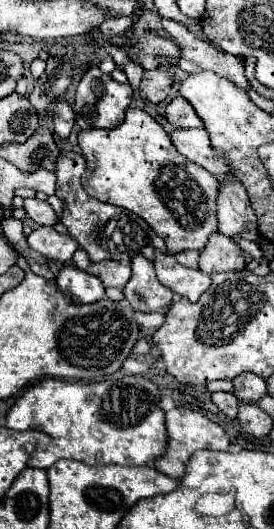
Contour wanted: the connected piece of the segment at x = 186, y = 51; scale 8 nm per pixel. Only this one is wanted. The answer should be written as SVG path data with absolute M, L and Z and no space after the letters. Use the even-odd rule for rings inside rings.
M169 18L162 19L162 27L180 44L182 58L178 60L176 68L180 68L188 74L212 70L218 76L232 80L240 90L248 90L248 80L244 76L244 60L240 56L226 54L222 50L216 50L214 46L210 46L204 40L192 38L192 34L186 30L186 26Z

